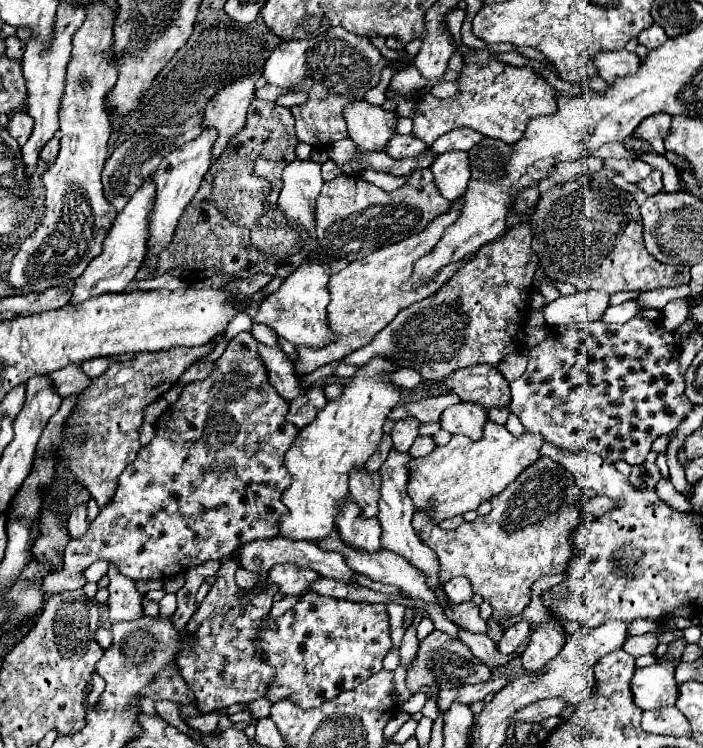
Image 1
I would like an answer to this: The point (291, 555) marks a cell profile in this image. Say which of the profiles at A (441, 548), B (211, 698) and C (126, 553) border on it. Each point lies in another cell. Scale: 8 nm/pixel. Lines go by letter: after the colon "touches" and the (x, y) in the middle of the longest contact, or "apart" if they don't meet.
A: apart
B: touches (236, 560)
C: touches (252, 541)

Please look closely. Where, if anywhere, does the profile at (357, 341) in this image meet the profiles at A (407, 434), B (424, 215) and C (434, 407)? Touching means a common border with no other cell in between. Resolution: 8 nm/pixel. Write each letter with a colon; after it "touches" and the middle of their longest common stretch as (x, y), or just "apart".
A: apart
B: touches (405, 238)
C: apart

